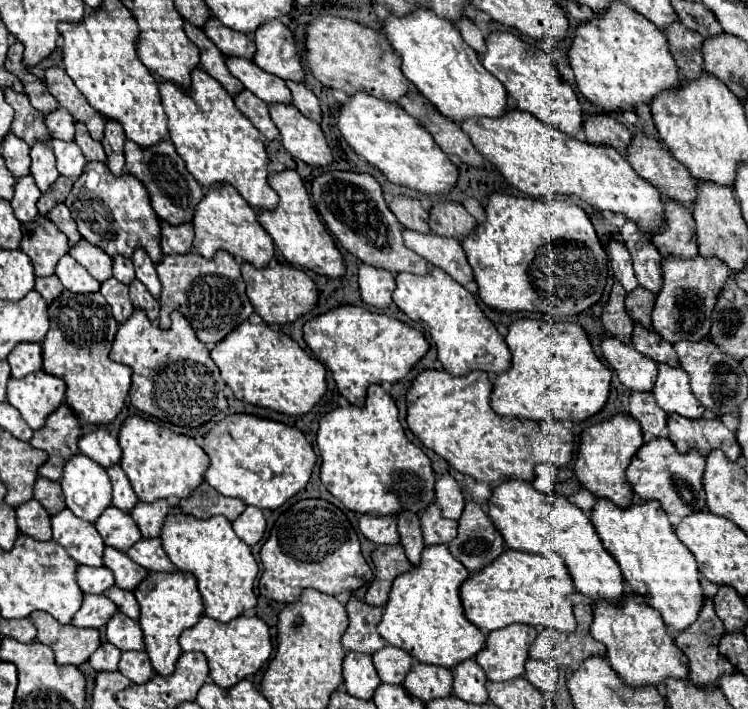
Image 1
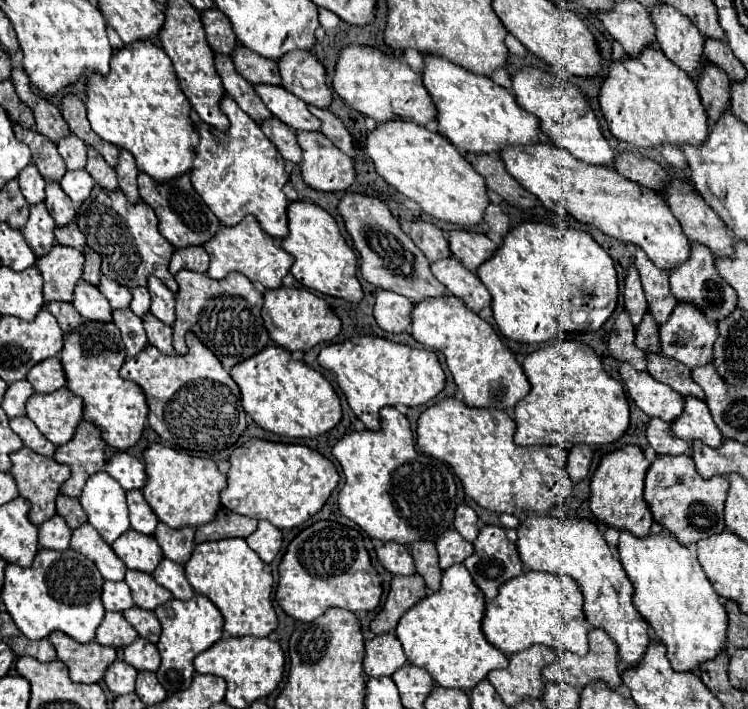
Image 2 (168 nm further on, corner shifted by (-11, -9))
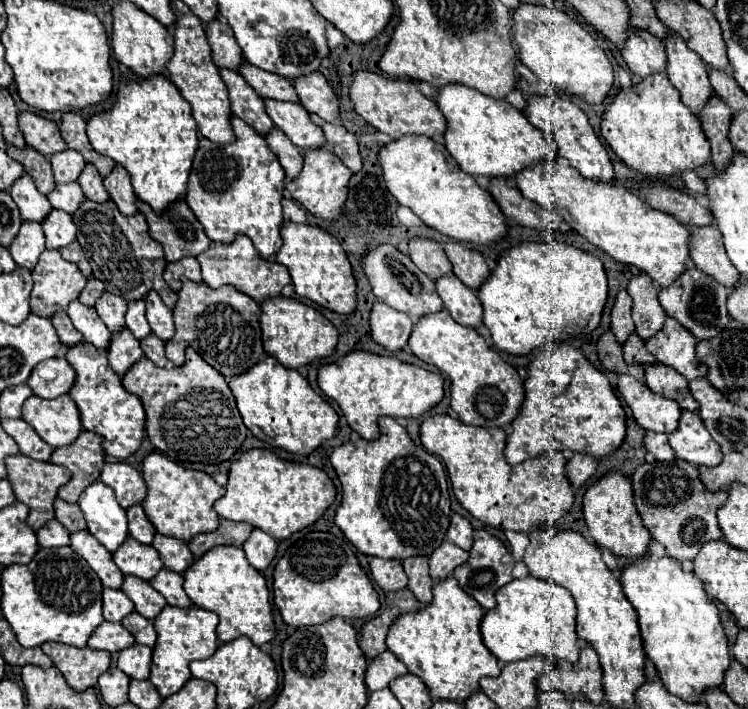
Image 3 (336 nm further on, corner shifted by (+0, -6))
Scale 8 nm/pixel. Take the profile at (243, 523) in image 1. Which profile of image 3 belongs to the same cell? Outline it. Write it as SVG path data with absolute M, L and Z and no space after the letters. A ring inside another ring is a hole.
M254 530L248 538L248 542L242 546L242 550L246 552L246 560L260 572L264 572L270 562L276 556L278 544L276 540L272 540L268 534L264 534L262 530Z

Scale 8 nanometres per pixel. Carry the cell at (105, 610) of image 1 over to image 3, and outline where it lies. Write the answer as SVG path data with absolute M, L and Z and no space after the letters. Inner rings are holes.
M102 622L100 630L88 640L88 646L94 650L106 650L106 652L120 652L134 644L134 636L122 626L114 622Z

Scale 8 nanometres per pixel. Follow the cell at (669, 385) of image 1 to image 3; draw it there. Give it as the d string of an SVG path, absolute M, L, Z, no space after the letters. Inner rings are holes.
M682 412L676 434L668 436L676 456L694 466L718 466L722 462L722 450L708 434L698 412Z

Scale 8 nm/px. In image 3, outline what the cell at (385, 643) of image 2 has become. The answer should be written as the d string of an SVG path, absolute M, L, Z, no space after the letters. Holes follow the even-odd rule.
M386 650L380 658L374 658L366 670L366 686L370 692L388 688L392 680L408 674L408 668L390 652Z

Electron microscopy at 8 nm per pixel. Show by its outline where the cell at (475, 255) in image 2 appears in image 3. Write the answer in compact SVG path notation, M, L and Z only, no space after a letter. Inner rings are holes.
M448 242L442 246L450 264L454 266L454 274L472 290L478 290L484 280L490 276L490 268L480 252L468 250L458 242Z

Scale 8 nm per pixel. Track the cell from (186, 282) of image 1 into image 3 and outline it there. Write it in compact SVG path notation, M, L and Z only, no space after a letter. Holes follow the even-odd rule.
M182 282L178 304L174 308L174 322L176 334L166 342L166 358L174 366L184 364L184 350L186 346L192 346L228 382L232 376L244 374L264 358L260 334L260 304L232 286L220 286L212 290L206 284Z

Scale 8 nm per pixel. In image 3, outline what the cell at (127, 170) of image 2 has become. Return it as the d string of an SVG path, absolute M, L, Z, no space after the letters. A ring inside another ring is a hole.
M114 166L112 174L104 178L104 186L124 216L132 216L138 212L136 196L130 184L130 174L122 166Z

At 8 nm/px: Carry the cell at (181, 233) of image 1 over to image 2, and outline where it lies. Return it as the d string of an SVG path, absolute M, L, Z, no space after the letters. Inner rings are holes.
M201 245L179 247L179 249L175 249L175 253L171 257L169 269L171 269L173 275L181 269L191 269L191 271L205 273L209 269L209 255L207 255L205 247L201 247Z

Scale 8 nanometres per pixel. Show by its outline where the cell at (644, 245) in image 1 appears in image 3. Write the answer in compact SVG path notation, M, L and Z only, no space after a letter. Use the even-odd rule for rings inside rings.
M638 274L628 284L628 294L632 296L632 318L636 324L636 334L642 340L650 340L658 330L662 330L666 314L658 302L658 288L646 274Z

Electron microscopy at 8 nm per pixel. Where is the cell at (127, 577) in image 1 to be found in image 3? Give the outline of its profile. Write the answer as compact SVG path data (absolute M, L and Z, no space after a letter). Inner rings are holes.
M126 576L124 584L122 584L122 592L134 602L136 612L140 616L144 616L146 620L154 620L166 606L166 600L162 598L162 594L156 592L150 586L150 582L144 582L142 578Z

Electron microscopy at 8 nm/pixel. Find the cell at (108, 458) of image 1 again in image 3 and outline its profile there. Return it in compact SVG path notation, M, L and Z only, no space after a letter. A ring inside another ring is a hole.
M124 462L104 464L100 480L114 490L116 500L124 510L134 504L140 504L148 492L140 472Z

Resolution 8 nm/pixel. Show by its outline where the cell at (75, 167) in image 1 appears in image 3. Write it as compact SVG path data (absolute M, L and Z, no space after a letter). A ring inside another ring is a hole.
M70 182L70 184L58 184L52 190L52 194L48 194L48 200L56 210L64 210L66 214L72 216L84 202L84 194L76 182Z

